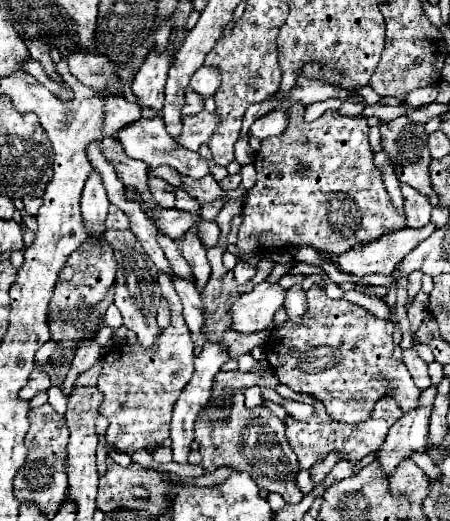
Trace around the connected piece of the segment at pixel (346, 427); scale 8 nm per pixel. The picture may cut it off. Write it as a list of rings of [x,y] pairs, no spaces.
[[[315,398],[313,404],[313,416],[311,420],[305,422],[297,422],[293,416],[287,414],[285,418],[285,428],[287,428],[287,440],[293,448],[293,452],[299,458],[299,468],[301,470],[311,470],[313,464],[325,460],[325,456],[329,452],[335,452],[339,456],[339,460],[349,460],[349,462],[359,462],[361,458],[365,458],[371,452],[377,452],[377,448],[381,446],[381,440],[385,440],[389,428],[403,416],[401,408],[397,408],[395,400],[379,400],[371,412],[371,418],[361,422],[361,424],[345,424],[345,422],[335,422],[333,418],[327,416],[325,406],[321,404],[319,398]]]

